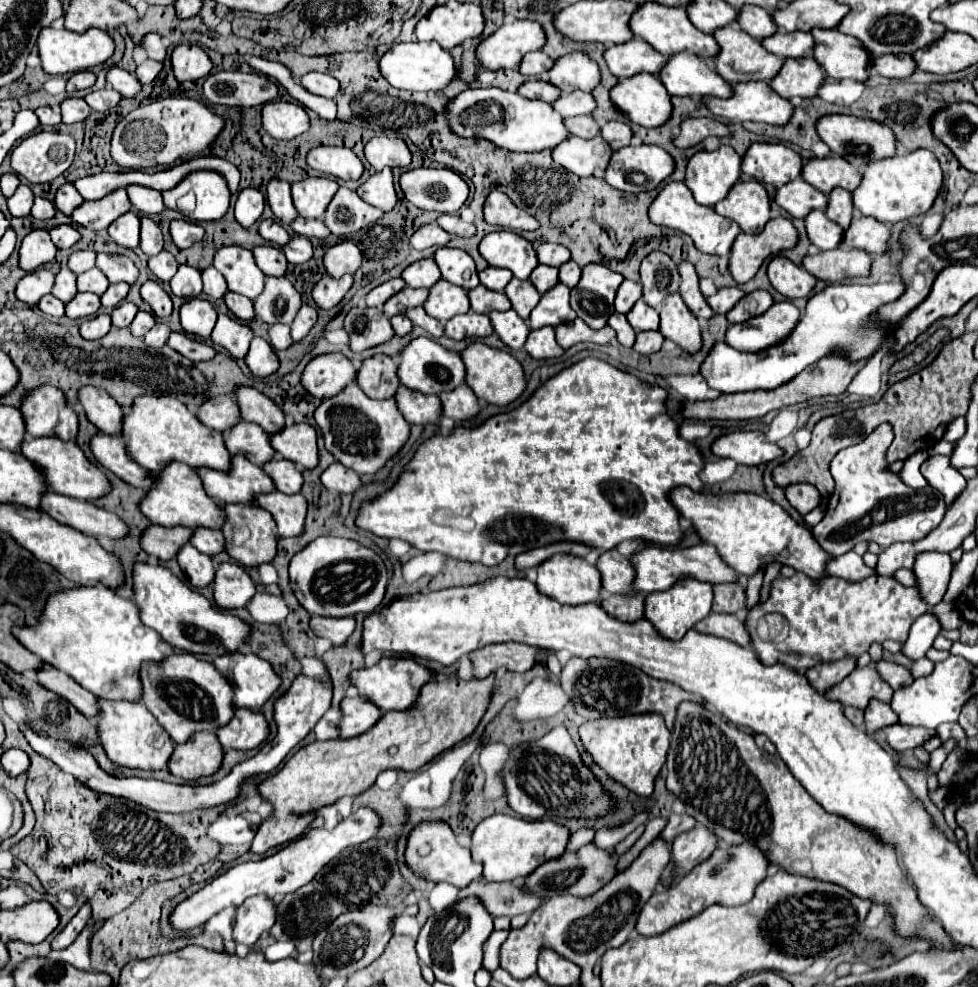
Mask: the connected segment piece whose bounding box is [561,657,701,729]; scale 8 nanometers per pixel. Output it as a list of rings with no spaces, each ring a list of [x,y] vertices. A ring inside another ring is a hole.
[[[571,657],[561,671],[561,687],[569,695],[575,711],[583,719],[599,719],[599,717],[617,717],[617,715],[633,715],[633,713],[661,713],[669,729],[675,721],[675,709],[683,699],[701,701],[701,697],[693,697],[679,685],[669,681],[653,679],[641,669],[633,665],[625,665],[621,661],[609,661],[603,657],[579,659]]]

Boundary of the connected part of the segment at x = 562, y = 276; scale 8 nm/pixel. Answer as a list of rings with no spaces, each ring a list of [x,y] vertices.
[[[567,261],[565,265],[559,267],[559,281],[565,283],[567,287],[575,287],[581,277],[581,267],[575,261]]]

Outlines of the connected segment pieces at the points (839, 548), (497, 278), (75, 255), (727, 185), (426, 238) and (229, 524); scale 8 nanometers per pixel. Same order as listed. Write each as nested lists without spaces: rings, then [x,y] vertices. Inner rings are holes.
[[[877,425],[865,441],[841,449],[833,457],[831,475],[835,479],[835,491],[829,497],[825,517],[811,529],[821,549],[833,557],[847,553],[859,541],[875,541],[881,547],[889,547],[895,541],[921,541],[921,537],[927,537],[941,523],[947,505],[937,489],[927,485],[909,491],[907,485],[888,473],[885,455],[892,441],[893,429],[889,425]]]
[[[487,267],[483,271],[479,271],[479,279],[481,285],[485,285],[487,289],[493,291],[503,291],[505,285],[511,281],[513,273],[509,269],[497,269],[497,267]]]
[[[73,251],[69,255],[69,263],[67,263],[67,267],[75,275],[81,275],[83,271],[91,269],[93,265],[95,265],[95,251]]]
[[[721,145],[715,151],[697,151],[685,169],[685,185],[695,201],[713,207],[725,199],[741,175],[741,157],[733,147]]]
[[[427,223],[427,225],[421,225],[413,235],[411,235],[411,245],[415,249],[427,249],[427,247],[443,247],[447,245],[451,239],[451,235],[441,229],[437,223]]]
[[[229,503],[229,505],[225,505],[225,525],[221,527],[221,531],[223,531],[223,535],[225,535],[225,541],[227,541],[227,547],[229,547],[229,549],[227,549],[227,553],[229,553],[229,557],[233,557],[235,561],[239,561],[239,563],[243,563],[243,565],[247,565],[247,567],[257,567],[257,565],[261,565],[261,563],[269,563],[269,561],[271,561],[271,559],[275,557],[275,553],[277,553],[277,539],[275,539],[275,535],[273,535],[273,529],[275,529],[275,523],[273,523],[273,517],[271,517],[271,515],[269,515],[269,513],[265,511],[265,509],[261,509],[261,507],[255,507],[255,505],[233,505],[233,503]],[[233,527],[239,527],[239,529],[241,529],[241,527],[247,527],[247,531],[249,531],[249,537],[243,537],[243,541],[241,541],[241,545],[231,545],[231,547],[229,547],[229,541],[231,541],[231,529],[233,529]]]

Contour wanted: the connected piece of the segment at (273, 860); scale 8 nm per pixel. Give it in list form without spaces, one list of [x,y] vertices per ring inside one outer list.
[[[359,809],[351,813],[349,817],[339,821],[337,827],[333,829],[309,829],[307,833],[303,833],[303,837],[293,839],[289,845],[285,845],[277,853],[263,857],[259,861],[239,863],[219,873],[217,877],[213,877],[205,887],[201,887],[197,893],[183,899],[171,911],[169,925],[177,933],[191,931],[195,927],[205,925],[211,917],[219,915],[223,909],[239,907],[245,899],[255,897],[255,895],[265,895],[265,897],[273,897],[275,901],[281,901],[287,893],[293,893],[299,887],[307,885],[315,877],[315,873],[321,867],[325,867],[339,851],[361,845],[363,841],[369,841],[371,837],[375,837],[377,829],[379,829],[379,817],[371,809]]]

